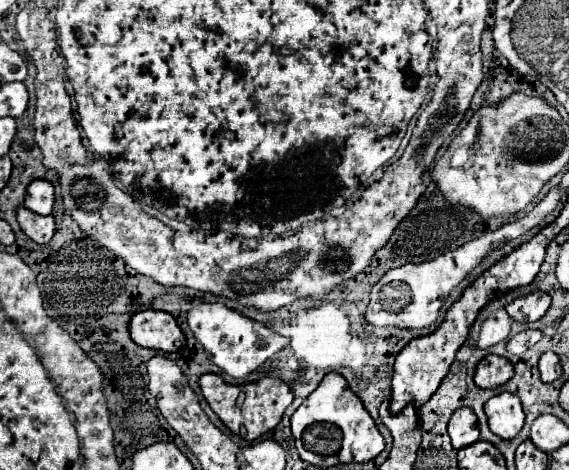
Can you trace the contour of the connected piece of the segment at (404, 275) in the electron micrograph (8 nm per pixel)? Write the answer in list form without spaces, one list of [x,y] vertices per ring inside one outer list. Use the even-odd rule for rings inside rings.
[[[486,232],[464,246],[438,256],[432,262],[406,264],[386,272],[372,288],[372,298],[366,308],[366,320],[374,326],[424,328],[438,320],[438,310],[444,298],[494,250],[494,232]],[[442,296],[442,302],[440,302]]]

